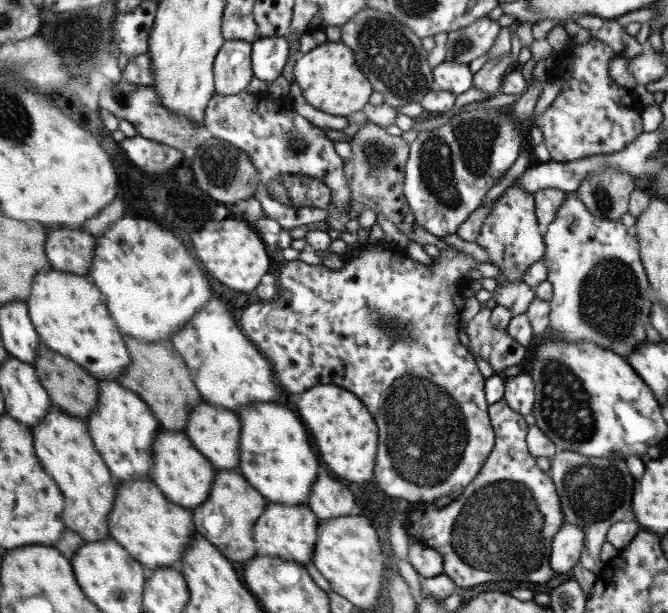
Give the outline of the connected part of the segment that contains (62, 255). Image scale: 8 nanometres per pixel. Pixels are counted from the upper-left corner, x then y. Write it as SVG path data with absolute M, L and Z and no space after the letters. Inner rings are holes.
M51 228L46 251L55 270L89 276L94 266L97 238L89 230Z

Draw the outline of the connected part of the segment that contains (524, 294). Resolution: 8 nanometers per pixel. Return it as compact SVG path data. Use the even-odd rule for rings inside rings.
M525 281L498 285L493 292L497 304L511 310L513 317L525 314L531 302L535 300L535 296L536 289Z

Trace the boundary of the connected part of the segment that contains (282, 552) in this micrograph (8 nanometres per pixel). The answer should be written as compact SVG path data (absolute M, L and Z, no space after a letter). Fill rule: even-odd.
M271 504L267 506L263 518L259 518L255 526L255 542L259 546L258 556L271 556L297 562L305 566L309 562L313 563L315 558L315 546L319 540L319 524L321 520L317 518L315 512L311 512L307 506L285 506L285 504Z

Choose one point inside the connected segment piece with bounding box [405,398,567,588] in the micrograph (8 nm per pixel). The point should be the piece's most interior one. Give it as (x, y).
(502, 528)

